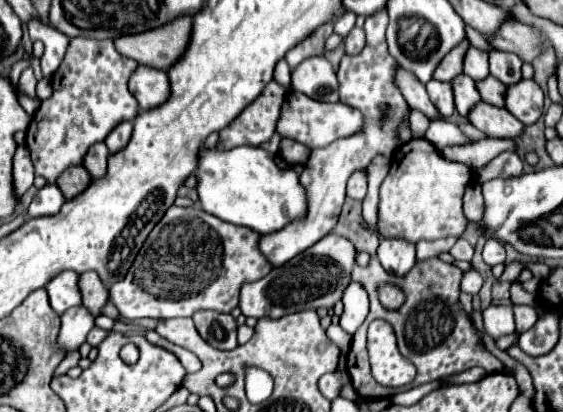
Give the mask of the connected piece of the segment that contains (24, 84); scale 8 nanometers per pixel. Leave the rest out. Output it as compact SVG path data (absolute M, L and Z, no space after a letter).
M29 65L29 67L21 73L21 77L19 77L19 87L17 87L17 89L19 89L19 93L27 93L27 95L37 98L40 104L41 100L36 95L36 85L37 79L35 75L33 75L33 67Z

